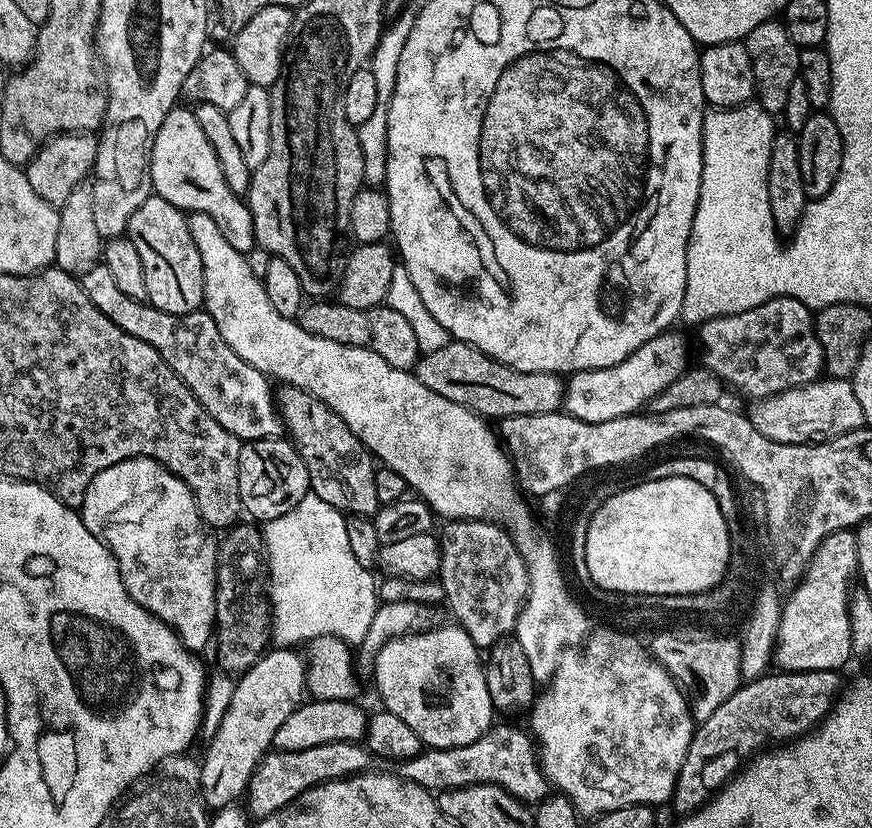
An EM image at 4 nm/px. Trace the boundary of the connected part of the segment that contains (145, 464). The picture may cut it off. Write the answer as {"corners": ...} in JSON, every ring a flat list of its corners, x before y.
{"corners":[[135,456,129,460,118,462,114,466,106,466,106,470,102,470,90,482,90,486,84,495,84,503,78,509,84,524,90,530,90,534,94,534,98,539,103,540,112,550,112,556,118,561,118,570,122,582,126,586,126,590,130,594,130,598,134,598,134,602,138,602,138,606,142,606,150,614,154,614,162,622,166,622,172,629,176,631,176,637,182,641,185,648,193,654,200,654,204,647,211,645,214,640,214,629,216,627,216,566,218,563,218,540,210,531,207,524,200,517,198,506,194,502,194,494,186,486,186,482,182,482,182,478,178,478,170,470,166,470,157,460,151,460,145,456]]}

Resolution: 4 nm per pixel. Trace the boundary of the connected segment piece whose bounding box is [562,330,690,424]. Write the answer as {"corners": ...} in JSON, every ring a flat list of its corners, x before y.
{"corners":[[676,331,660,332,650,338,650,342,642,342,634,354,622,358,622,362,614,366,571,373,564,385,563,411,591,424,639,413,689,367,688,344,683,334]]}

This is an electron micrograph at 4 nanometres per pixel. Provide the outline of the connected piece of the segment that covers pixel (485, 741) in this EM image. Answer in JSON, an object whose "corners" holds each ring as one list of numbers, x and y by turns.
{"corners":[[500,722,493,723,473,744,421,750,414,758,403,761,398,772,405,780,414,782,433,794,475,784,496,784,523,804,536,806,550,792,548,778,540,766,536,741,525,729,523,732,512,724]]}

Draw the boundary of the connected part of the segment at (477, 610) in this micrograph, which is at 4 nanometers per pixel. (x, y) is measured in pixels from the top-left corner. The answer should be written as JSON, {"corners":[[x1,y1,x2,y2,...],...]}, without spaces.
{"corners":[[449,520,443,525,444,529,439,529,440,538,440,575,438,579,444,587,444,598,446,607,450,613,451,619,455,621,459,627,466,630,466,634,470,634,470,638,475,642,477,648,488,650,492,645,499,642,504,637,511,637,516,631,516,623,518,622,518,614,524,608,524,603,528,597,528,567,524,561,524,556,520,552,519,546,512,538,511,532,507,528,490,520]]}

